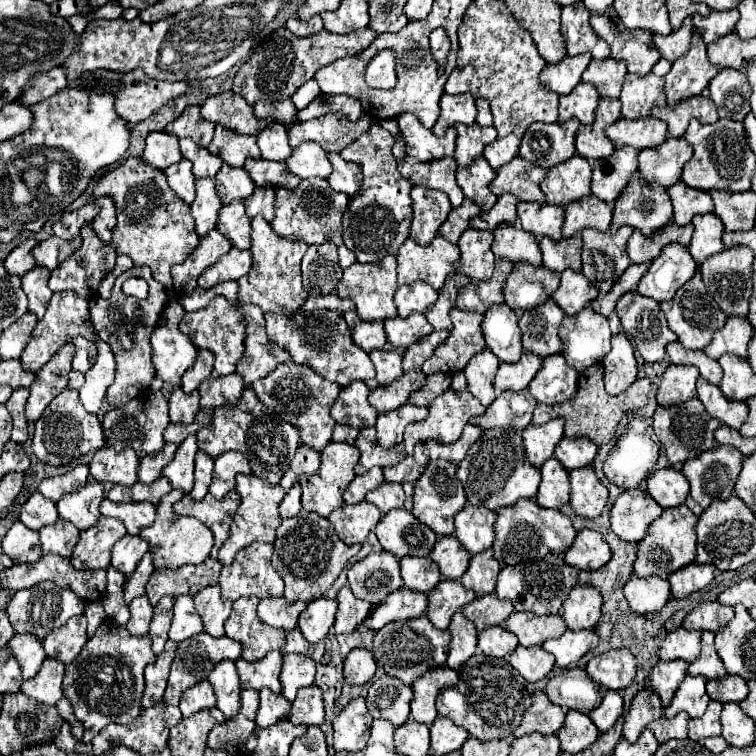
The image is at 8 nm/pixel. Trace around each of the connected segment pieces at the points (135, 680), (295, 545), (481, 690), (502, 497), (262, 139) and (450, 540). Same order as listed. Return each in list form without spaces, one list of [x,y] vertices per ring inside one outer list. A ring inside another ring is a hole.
[[[104,620],[96,634],[86,642],[82,652],[74,658],[74,662],[66,666],[62,690],[72,704],[76,718],[84,724],[86,744],[90,744],[92,738],[110,722],[128,724],[140,714],[140,698],[144,692],[144,666],[156,660],[150,646],[152,642],[148,636],[136,638],[128,634],[126,626]]]
[[[300,510],[294,518],[282,520],[274,542],[272,566],[276,566],[286,584],[284,598],[288,602],[312,602],[314,598],[324,596],[358,550],[360,546],[346,546],[340,542],[334,528],[330,528],[330,522],[314,512]]]
[[[484,654],[472,656],[460,668],[460,680],[452,688],[444,688],[436,698],[436,708],[440,716],[450,718],[456,726],[468,730],[480,742],[510,738],[520,726],[526,708],[532,702],[526,680],[514,670],[504,658],[488,658]]]
[[[502,428],[482,432],[482,436],[470,446],[466,458],[458,464],[456,476],[460,478],[470,504],[486,506],[494,512],[512,506],[520,498],[534,498],[540,484],[540,470],[526,460],[520,432]]]
[[[270,124],[256,136],[256,140],[264,160],[284,162],[292,154],[292,148],[288,144],[288,132],[286,132],[286,126],[282,124]]]
[[[442,536],[430,552],[430,558],[440,566],[442,576],[450,580],[460,580],[462,574],[468,570],[472,556],[456,536]]]

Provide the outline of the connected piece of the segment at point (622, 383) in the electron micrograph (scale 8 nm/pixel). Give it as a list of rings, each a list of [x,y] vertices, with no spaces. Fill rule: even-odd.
[[[624,334],[612,336],[612,350],[602,360],[606,392],[616,396],[632,386],[636,380],[638,368],[634,360],[634,348]]]

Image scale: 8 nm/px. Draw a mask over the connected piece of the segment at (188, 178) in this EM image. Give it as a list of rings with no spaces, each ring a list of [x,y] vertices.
[[[180,160],[178,164],[172,164],[170,168],[166,168],[166,178],[170,188],[186,202],[192,204],[194,202],[194,194],[196,194],[196,180],[192,176],[192,164],[188,160]]]

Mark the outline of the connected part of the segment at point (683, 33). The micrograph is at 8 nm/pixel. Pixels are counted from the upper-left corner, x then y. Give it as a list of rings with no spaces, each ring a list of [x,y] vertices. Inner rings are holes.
[[[686,18],[682,22],[680,30],[674,30],[668,36],[654,34],[654,46],[658,48],[658,52],[662,54],[664,60],[676,62],[684,52],[688,52],[690,36],[692,36],[692,18]]]

